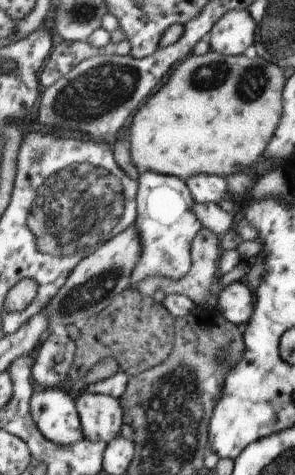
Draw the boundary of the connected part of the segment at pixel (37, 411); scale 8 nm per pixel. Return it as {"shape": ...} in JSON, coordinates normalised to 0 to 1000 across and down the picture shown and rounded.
{"shape":[[[149,819],[112,827],[108,876],[149,918],[197,939],[251,939],[292,924],[258,851],[258,829],[237,819]]]}

